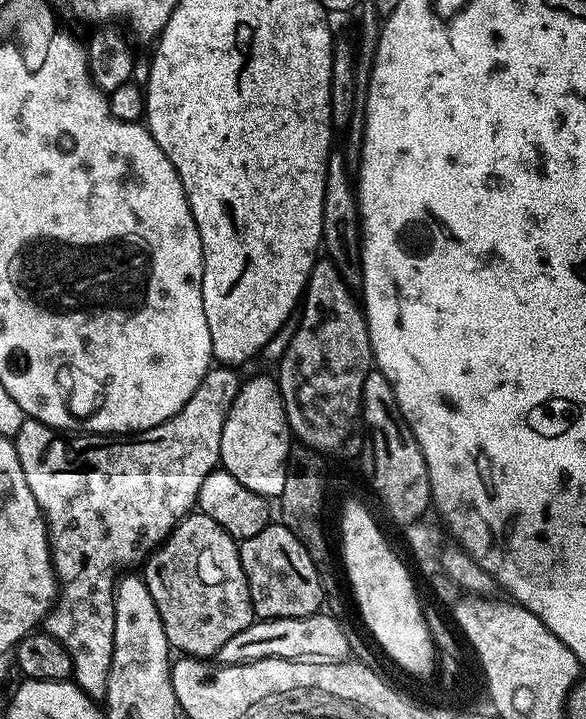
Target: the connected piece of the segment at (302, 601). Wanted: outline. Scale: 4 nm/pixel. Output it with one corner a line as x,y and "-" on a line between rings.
281,522
269,523
268,527
262,529
258,534
254,534
254,538
246,538
239,541
240,545
240,561
242,562
242,570
246,574
248,579
248,585
250,586
250,598
252,599
253,613
261,620
278,620
282,618
302,618
303,616
312,616
314,613
321,611
322,604
320,599
323,598
324,592
320,589
320,572
316,569
316,564
312,561
313,553
310,551
309,545
303,540
299,540
287,525

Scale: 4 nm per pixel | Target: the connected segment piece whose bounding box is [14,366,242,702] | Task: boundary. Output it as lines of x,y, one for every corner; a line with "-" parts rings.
213,366
209,368
208,373
202,378
198,390
194,390
190,402
186,402
186,406
182,406
182,410
178,410
178,414
174,414
166,422
154,426
139,438
109,438
104,434
97,435
95,438
65,438
57,429
47,428
42,422
27,418
22,422
20,429
16,431
14,443
18,454
18,462
22,462
22,474
26,474
26,486
30,486
30,494
34,494
34,502
38,502
40,513
44,515
48,533
48,547
52,554
52,566
58,581
58,595
42,621
42,628
47,635
53,636
55,640
62,642
62,646
66,646
66,650
72,659
74,683
87,696
91,696
97,702
103,701
106,694
108,671
112,665
112,655
114,654
115,598
118,581
116,571
119,568
126,568
122,570
131,569
128,568
131,564
138,563
137,565
139,565
145,557
157,551
172,535
173,530
180,525
180,521
197,507
198,490
202,486
202,482
206,482
206,474
210,474
220,464
222,426
226,422
226,414
230,414
230,406
234,402
242,383
242,376
239,376
236,372
239,371
232,366

